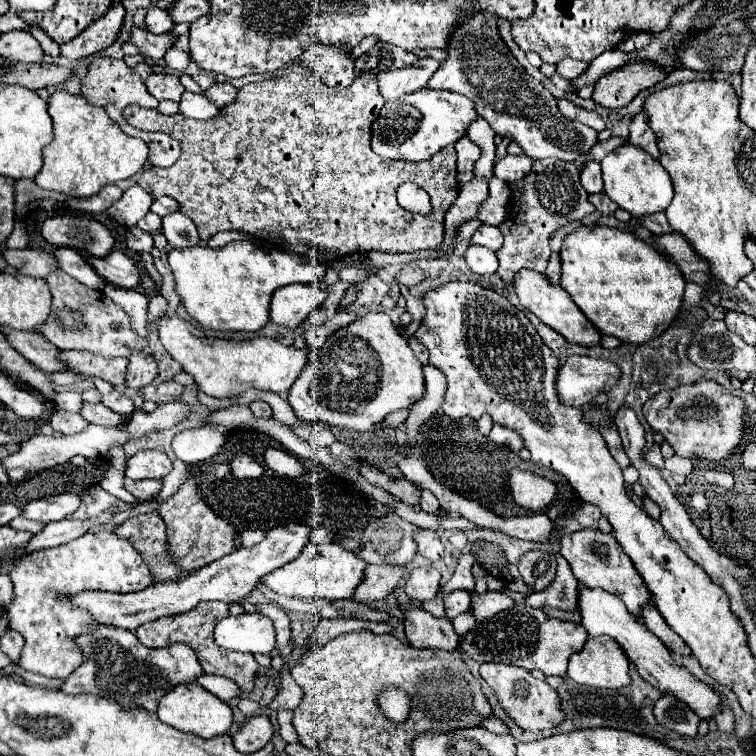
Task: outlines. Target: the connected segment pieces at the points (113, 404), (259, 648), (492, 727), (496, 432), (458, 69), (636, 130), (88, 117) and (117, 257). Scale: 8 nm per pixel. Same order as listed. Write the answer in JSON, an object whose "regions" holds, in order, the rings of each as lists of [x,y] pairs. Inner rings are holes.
{"regions":[[[[111,392],[111,394],[103,396],[101,402],[103,402],[107,408],[111,408],[113,412],[125,414],[125,416],[127,416],[129,412],[133,412],[133,408],[135,408],[133,400],[131,400],[127,394],[121,394],[121,392]]],[[[263,614],[227,616],[215,626],[215,644],[231,652],[269,654],[275,648],[275,628]]],[[[489,718],[489,720],[485,720],[483,724],[481,724],[483,728],[487,728],[489,732],[495,732],[495,734],[511,734],[509,732],[509,728],[507,728],[507,724],[503,722],[503,720],[499,720],[499,718]]],[[[495,424],[495,426],[491,428],[491,434],[489,434],[489,438],[491,438],[493,442],[497,442],[497,444],[509,446],[513,452],[519,452],[519,450],[523,448],[523,444],[521,444],[521,438],[517,436],[517,432],[513,432],[511,428],[507,428],[507,426],[501,426],[501,424]]],[[[467,12],[465,20],[461,18],[453,28],[453,36],[445,48],[447,58],[427,86],[469,96],[475,102],[477,114],[489,122],[495,134],[519,144],[533,160],[553,156],[569,162],[589,152],[597,142],[597,132],[589,126],[567,122],[567,118],[559,114],[557,98],[539,80],[529,76],[505,46],[497,20],[495,14]]],[[[641,110],[633,122],[631,122],[631,134],[629,134],[629,142],[637,144],[639,148],[643,148],[645,152],[649,150],[651,156],[659,158],[659,150],[657,150],[657,138],[655,132],[651,132],[649,122],[647,122],[647,112]]],[[[61,90],[53,92],[49,114],[53,118],[55,138],[43,148],[43,168],[35,176],[35,184],[45,190],[89,198],[103,186],[137,174],[147,162],[147,146],[139,138],[127,136],[105,110],[85,102],[81,96]]],[[[113,250],[109,256],[104,258],[95,258],[87,254],[87,262],[107,284],[113,284],[123,290],[135,288],[139,284],[139,268],[121,250]]]]}

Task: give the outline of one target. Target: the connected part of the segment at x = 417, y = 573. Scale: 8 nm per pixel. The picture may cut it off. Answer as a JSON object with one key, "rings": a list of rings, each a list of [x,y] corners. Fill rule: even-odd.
{"rings":[[[431,566],[415,568],[411,570],[411,576],[405,584],[405,594],[411,600],[419,600],[419,602],[433,600],[439,590],[439,582],[441,582],[441,574],[435,568]]]}

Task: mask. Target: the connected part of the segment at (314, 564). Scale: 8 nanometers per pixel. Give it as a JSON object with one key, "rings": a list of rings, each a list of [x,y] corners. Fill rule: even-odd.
{"rings":[[[307,542],[303,552],[289,564],[265,574],[261,578],[261,584],[271,588],[273,592],[281,596],[297,596],[297,598],[323,598],[323,600],[337,600],[337,598],[351,598],[355,586],[363,578],[365,562],[345,550],[343,546],[331,542],[331,544],[311,544]]]}

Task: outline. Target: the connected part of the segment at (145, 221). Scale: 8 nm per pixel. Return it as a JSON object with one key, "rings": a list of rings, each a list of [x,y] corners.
{"rings":[[[147,212],[147,214],[137,222],[137,226],[139,226],[141,230],[145,230],[145,232],[155,232],[155,230],[161,228],[161,218],[159,218],[157,214],[153,214],[153,212]]]}

